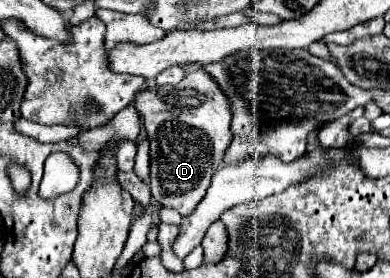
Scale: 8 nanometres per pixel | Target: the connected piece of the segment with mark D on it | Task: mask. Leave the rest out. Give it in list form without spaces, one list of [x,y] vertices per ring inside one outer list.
[[[203,68],[189,72],[177,86],[147,88],[137,94],[135,108],[143,116],[147,138],[151,142],[151,194],[167,208],[189,216],[205,196],[213,172],[223,164],[225,150],[233,140],[229,98],[205,74]]]

